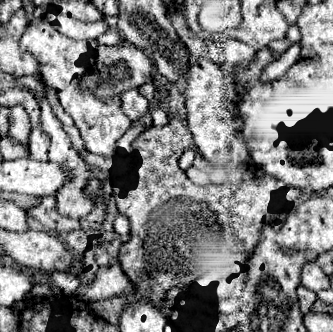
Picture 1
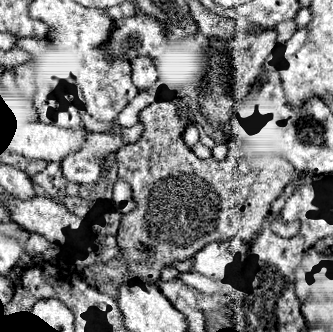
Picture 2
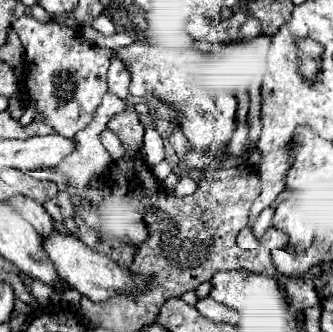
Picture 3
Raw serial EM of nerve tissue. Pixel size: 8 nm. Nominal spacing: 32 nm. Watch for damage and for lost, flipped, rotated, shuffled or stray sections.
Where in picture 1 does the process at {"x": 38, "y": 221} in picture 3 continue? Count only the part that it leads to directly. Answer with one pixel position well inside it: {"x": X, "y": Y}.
{"x": 6, "y": 215}

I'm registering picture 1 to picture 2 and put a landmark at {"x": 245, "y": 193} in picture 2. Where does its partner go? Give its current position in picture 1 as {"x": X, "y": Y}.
{"x": 244, "y": 215}

